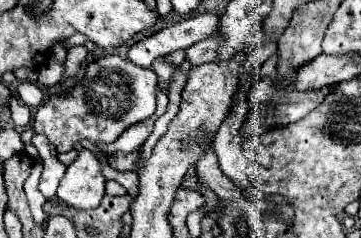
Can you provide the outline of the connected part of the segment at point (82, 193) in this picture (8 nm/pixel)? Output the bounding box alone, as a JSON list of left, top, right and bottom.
[57,149,105,209]

